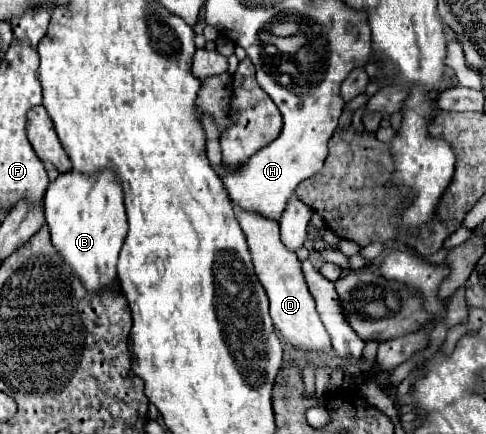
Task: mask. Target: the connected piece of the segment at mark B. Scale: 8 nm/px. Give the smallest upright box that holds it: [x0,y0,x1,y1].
[44,171,128,291]

